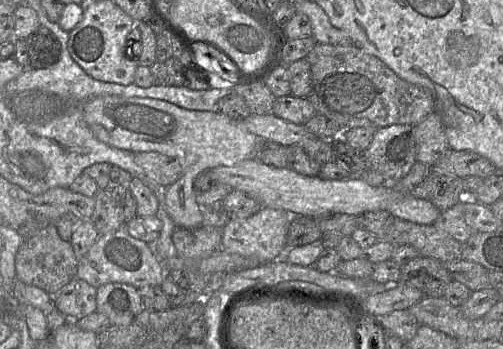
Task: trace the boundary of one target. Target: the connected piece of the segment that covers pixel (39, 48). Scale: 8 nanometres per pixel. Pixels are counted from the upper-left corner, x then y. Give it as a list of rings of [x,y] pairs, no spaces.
[[[40,26],[26,38],[29,67],[44,69],[55,65],[60,59],[61,46],[54,34]]]

